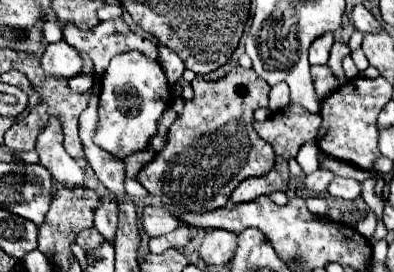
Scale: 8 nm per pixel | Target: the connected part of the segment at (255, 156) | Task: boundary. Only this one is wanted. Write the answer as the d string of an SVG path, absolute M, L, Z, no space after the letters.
M236 67L220 81L206 81L202 77L196 77L192 81L192 89L196 97L194 101L186 101L184 111L178 115L178 121L170 127L164 151L140 171L140 177L136 177L150 195L160 197L162 203L166 203L172 211L178 213L204 213L226 207L230 201L230 193L238 187L238 183L248 177L266 175L274 167L274 153L270 149L270 143L260 139L252 127L254 111L268 105L270 85L264 83L264 79L260 79L252 69Z

